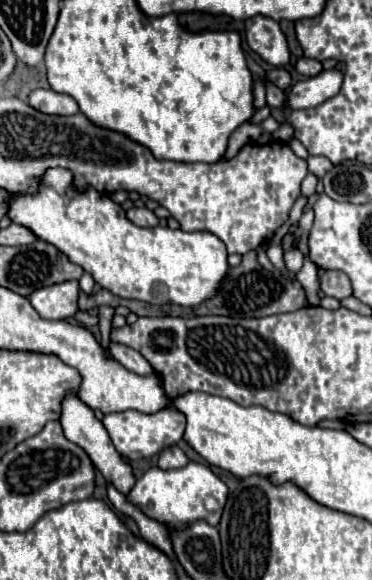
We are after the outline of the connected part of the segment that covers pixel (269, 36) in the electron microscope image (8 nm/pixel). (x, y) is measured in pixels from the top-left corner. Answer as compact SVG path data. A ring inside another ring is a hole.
M266 16L248 18L246 42L262 60L272 66L286 66L290 62L288 42L276 20L270 20Z

